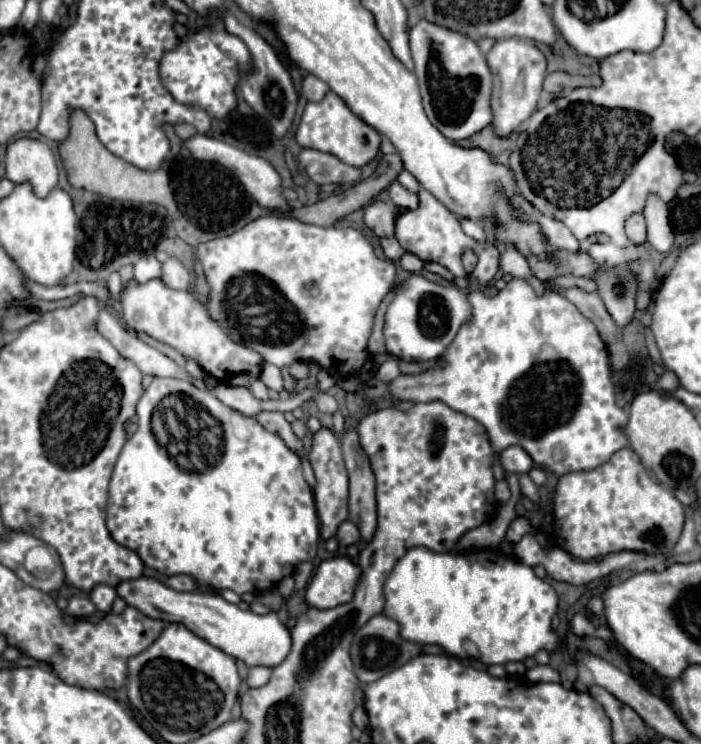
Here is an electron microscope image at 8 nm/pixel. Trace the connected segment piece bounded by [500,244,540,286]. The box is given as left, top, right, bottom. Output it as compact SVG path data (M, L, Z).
M508 244L500 256L500 268L504 274L510 274L510 276L518 276L518 278L526 278L530 284L540 284L540 280L536 280L532 276L532 270L530 270L530 262L528 258L514 246L514 244Z

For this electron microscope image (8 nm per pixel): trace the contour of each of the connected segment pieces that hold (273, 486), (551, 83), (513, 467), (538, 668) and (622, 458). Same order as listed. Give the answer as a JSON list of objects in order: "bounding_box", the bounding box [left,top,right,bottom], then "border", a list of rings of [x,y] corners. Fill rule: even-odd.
[{"bounding_box":[106,378,320,594],"border":[[[154,378],[152,384],[146,388],[146,392],[142,394],[142,398],[138,402],[136,418],[138,418],[136,432],[124,444],[122,454],[120,454],[116,466],[114,466],[114,472],[112,472],[106,512],[108,512],[108,530],[110,530],[112,538],[118,544],[134,550],[148,568],[154,568],[154,570],[158,570],[158,572],[162,572],[166,576],[186,574],[186,576],[194,578],[198,584],[202,584],[202,586],[230,588],[236,594],[244,594],[244,592],[260,594],[262,590],[274,588],[284,576],[290,576],[300,562],[314,560],[316,550],[318,550],[318,538],[320,538],[320,522],[318,522],[318,516],[316,516],[314,494],[312,494],[312,488],[308,486],[308,482],[304,480],[302,464],[300,464],[298,454],[292,452],[278,434],[268,432],[264,426],[260,426],[260,422],[256,422],[256,418],[244,416],[238,410],[222,404],[210,392],[198,390],[196,386],[192,386],[192,384],[184,382],[184,380],[176,380],[176,378]],[[154,420],[162,420],[166,434],[170,434],[176,440],[180,454],[184,454],[188,458],[188,468],[180,466],[178,460],[170,458],[170,454],[166,452],[166,446],[162,442],[158,442],[158,432],[154,430]]]},{"bounding_box":[544,72,602,92],"border":[[[554,72],[554,74],[548,74],[548,78],[544,82],[544,90],[560,92],[566,86],[576,88],[576,86],[600,86],[600,84],[602,84],[602,78],[598,74],[590,74],[590,76],[576,74],[576,76],[570,76],[566,72]]]},{"bounding_box":[500,446,534,474],"border":[[[508,446],[508,448],[500,454],[500,462],[502,462],[504,470],[510,472],[510,474],[528,472],[528,470],[534,466],[530,454],[528,454],[524,448],[520,448],[520,446]]]},{"bounding_box":[525,665,561,684],"border":[[[536,665],[526,672],[525,678],[531,684],[536,682],[559,683],[561,680],[559,673],[549,665]]]},{"bounding_box":[554,448,684,560],"border":[[[632,448],[618,450],[606,464],[594,470],[568,472],[558,478],[554,492],[554,544],[578,560],[596,560],[616,550],[662,554],[678,542],[682,526],[684,506],[670,490],[650,478]]]}]

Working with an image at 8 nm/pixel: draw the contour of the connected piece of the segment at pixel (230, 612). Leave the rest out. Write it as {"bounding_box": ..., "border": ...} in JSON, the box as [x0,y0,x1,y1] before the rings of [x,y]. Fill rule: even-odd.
{"bounding_box":[116,576,292,668],"border":[[[146,576],[120,582],[116,592],[120,598],[126,600],[128,606],[138,608],[150,618],[162,618],[164,622],[172,620],[188,626],[194,634],[198,634],[212,646],[224,650],[234,658],[244,660],[246,666],[276,668],[292,648],[290,630],[280,622],[276,612],[268,612],[260,616],[250,610],[240,610],[236,604],[230,604],[220,596],[200,594],[200,592],[176,592],[164,586],[162,582]]]}

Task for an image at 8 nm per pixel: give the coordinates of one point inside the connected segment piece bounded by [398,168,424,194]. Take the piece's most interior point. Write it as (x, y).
(406, 179)

